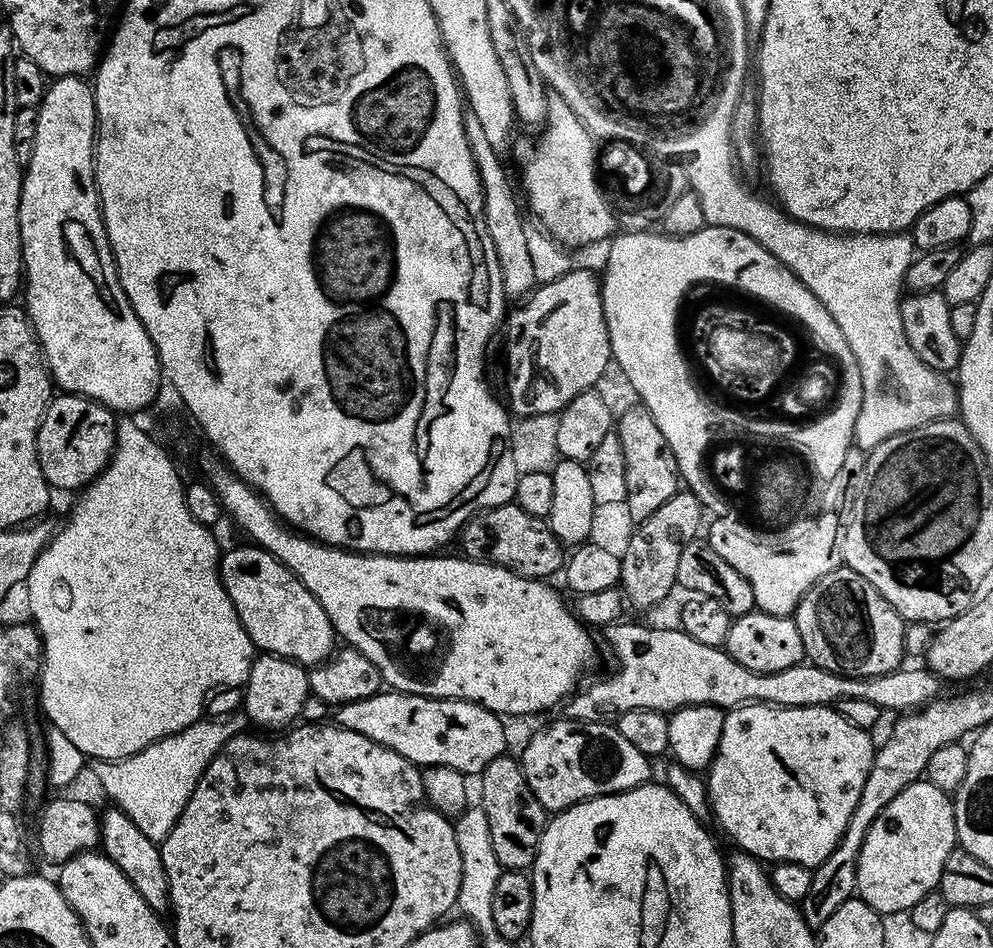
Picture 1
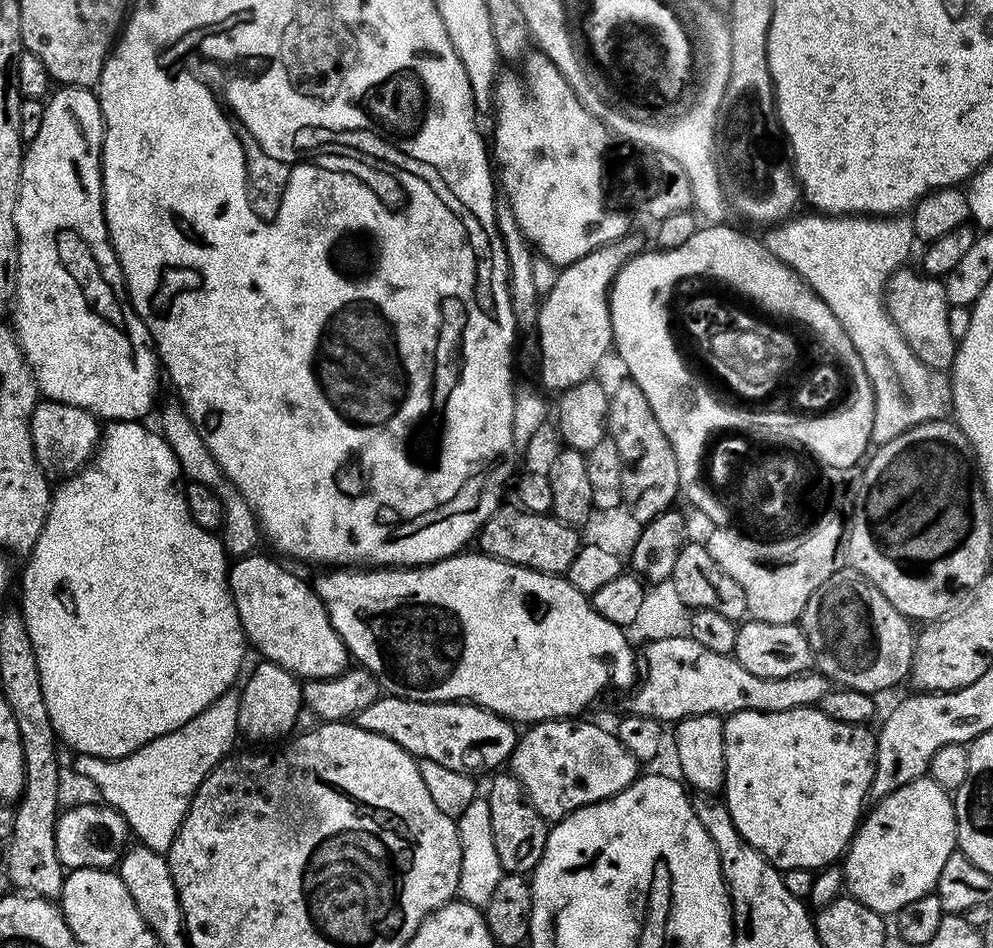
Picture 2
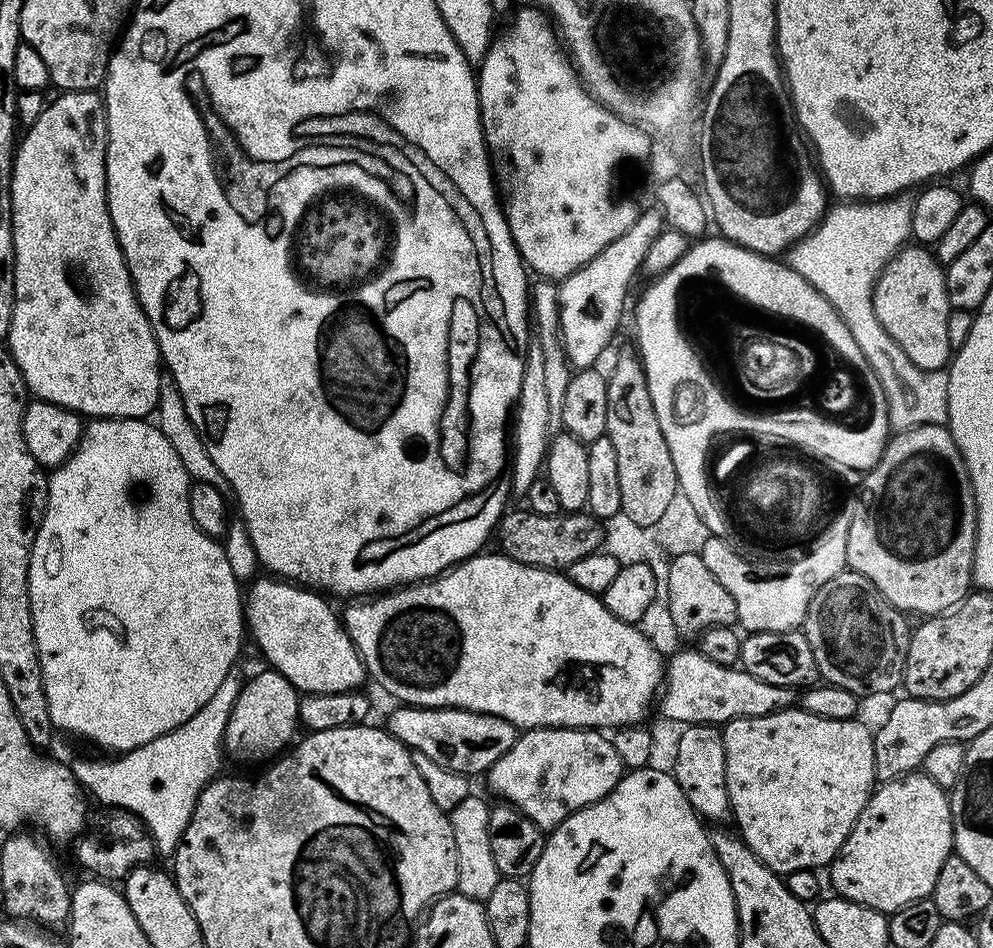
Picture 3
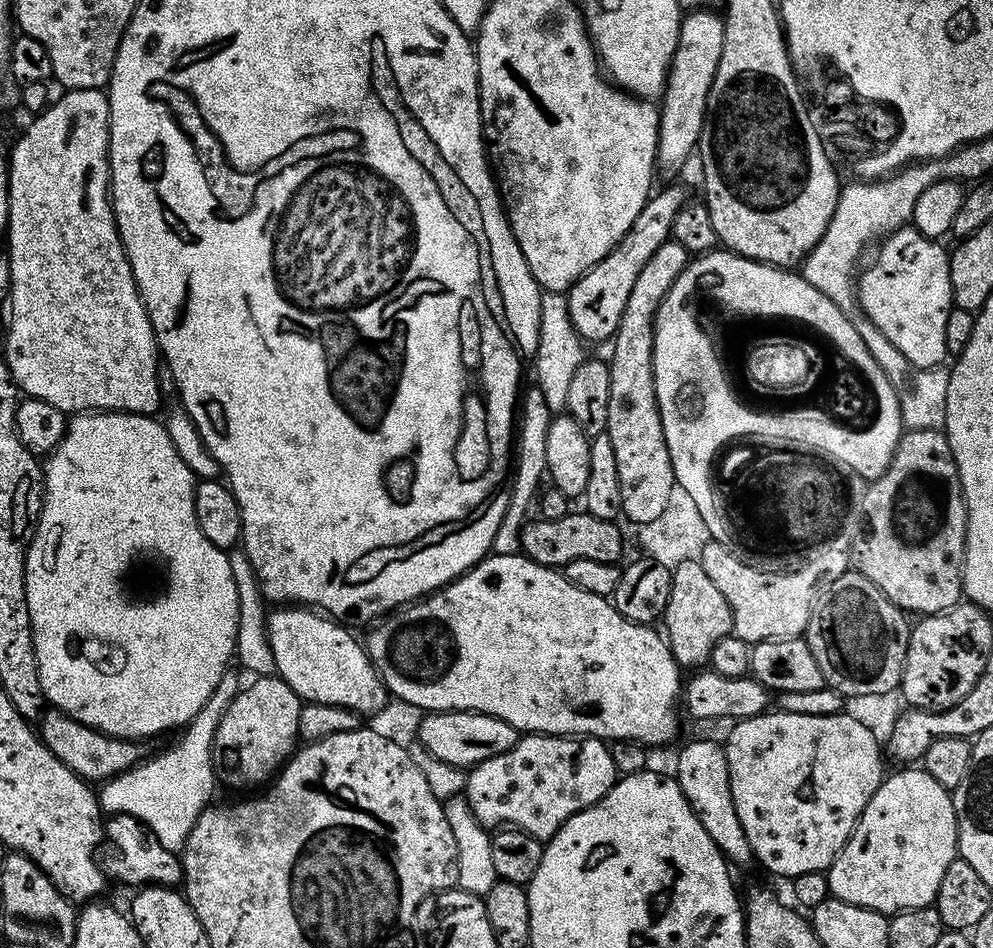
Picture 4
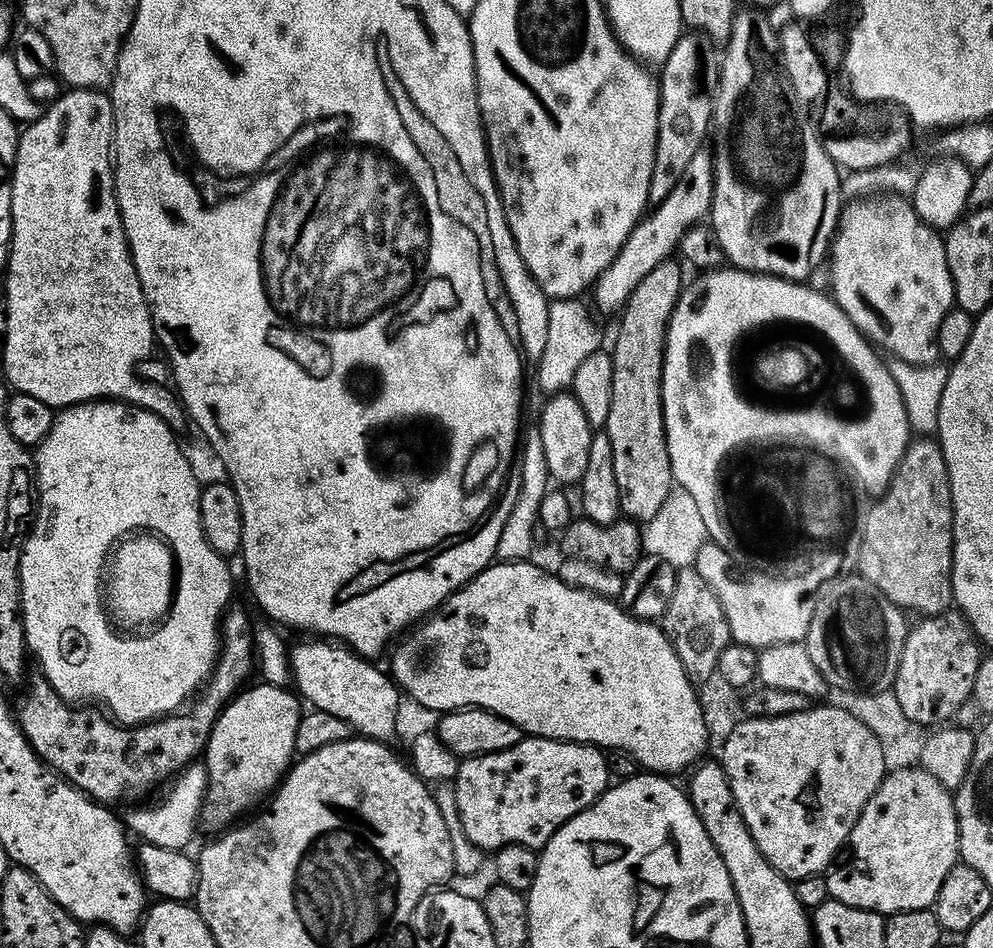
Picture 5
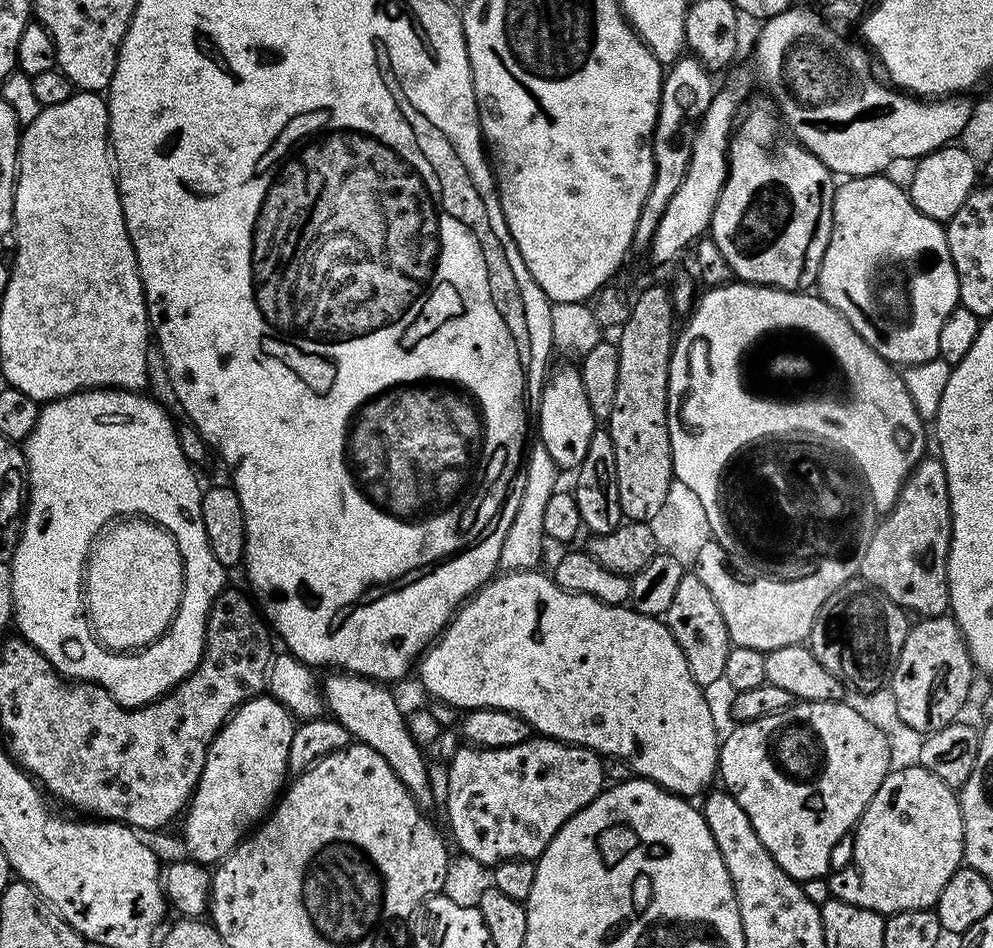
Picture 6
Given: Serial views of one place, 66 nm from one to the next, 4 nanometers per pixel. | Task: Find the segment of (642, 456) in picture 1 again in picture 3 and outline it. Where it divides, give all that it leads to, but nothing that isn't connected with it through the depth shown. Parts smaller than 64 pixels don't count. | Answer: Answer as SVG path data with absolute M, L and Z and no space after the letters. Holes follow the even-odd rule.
M635 355L621 356L618 366L608 378L606 435L610 442L614 442L618 458L618 487L622 489L620 511L638 526L651 530L658 518L669 509L678 485L674 458L670 458L670 446L666 446L662 426L658 426L658 414L654 414L644 366Z

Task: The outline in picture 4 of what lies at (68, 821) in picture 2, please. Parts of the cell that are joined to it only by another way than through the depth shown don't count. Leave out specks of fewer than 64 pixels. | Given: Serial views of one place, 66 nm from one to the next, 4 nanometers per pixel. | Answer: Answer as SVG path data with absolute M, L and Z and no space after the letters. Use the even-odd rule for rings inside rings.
M121 812L109 815L102 828L102 840L102 867L111 881L114 879L120 884L135 886L176 886L183 881L184 866L181 857L166 850L166 846L162 846L162 842L158 842L158 838L154 838L152 831L138 818Z

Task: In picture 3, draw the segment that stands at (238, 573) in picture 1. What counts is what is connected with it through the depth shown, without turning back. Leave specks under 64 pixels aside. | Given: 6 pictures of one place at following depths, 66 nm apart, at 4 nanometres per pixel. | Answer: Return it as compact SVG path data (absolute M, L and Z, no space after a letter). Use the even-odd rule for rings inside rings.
M268 574L253 579L247 585L244 606L250 640L301 694L357 691L366 680L364 659L344 631L338 612L323 599L327 600L319 591Z

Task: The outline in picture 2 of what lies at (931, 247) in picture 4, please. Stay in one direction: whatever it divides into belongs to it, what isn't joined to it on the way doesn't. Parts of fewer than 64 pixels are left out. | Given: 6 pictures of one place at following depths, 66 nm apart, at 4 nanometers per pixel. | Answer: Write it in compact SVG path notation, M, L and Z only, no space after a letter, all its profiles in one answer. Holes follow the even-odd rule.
M908 271L895 272L888 281L886 303L894 326L898 326L902 338L906 338L910 350L914 350L922 363L931 368L951 369L956 363L958 341L952 334L953 324L948 320L950 305L944 285L939 279L925 276L919 271Z

